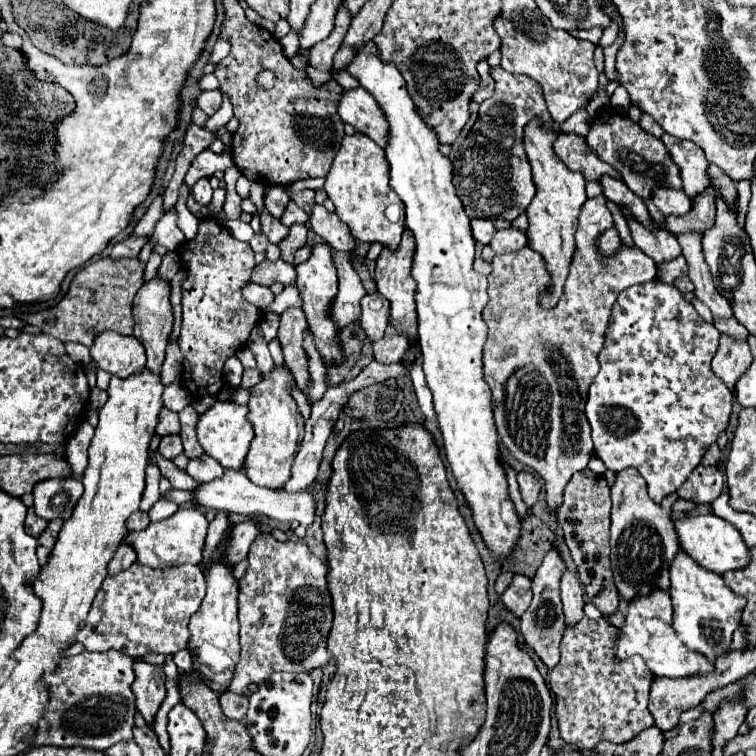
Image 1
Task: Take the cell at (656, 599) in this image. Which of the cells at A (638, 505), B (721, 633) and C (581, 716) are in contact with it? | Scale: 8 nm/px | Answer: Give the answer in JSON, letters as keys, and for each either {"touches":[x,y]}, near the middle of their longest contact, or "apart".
{"A":{"touches":[649,594]},"B":{"touches":[680,639]},"C":{"touches":[615,644]}}

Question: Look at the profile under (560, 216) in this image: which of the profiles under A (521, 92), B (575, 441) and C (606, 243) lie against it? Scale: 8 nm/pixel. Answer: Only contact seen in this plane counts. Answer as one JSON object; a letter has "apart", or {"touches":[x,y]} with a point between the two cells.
{"A":{"touches":[527,156]},"B":{"touches":[547,266]},"C":"apart"}

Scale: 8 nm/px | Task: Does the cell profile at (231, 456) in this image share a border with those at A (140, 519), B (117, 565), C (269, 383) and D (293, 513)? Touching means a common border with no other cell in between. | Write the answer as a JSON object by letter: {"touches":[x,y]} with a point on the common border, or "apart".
{"A":"apart","B":"apart","C":{"touches":[253,434]},"D":{"touches":[234,469]}}

